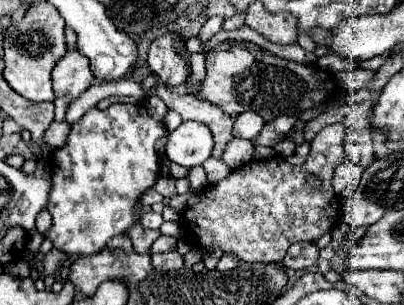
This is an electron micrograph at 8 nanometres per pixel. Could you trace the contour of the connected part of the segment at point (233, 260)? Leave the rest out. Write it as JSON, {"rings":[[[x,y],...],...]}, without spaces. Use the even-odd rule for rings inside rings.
{"rings":[[[223,253],[223,257],[219,259],[219,263],[217,263],[217,269],[219,271],[231,271],[231,269],[235,269],[239,265],[239,257],[237,255],[233,255],[233,253]]]}

